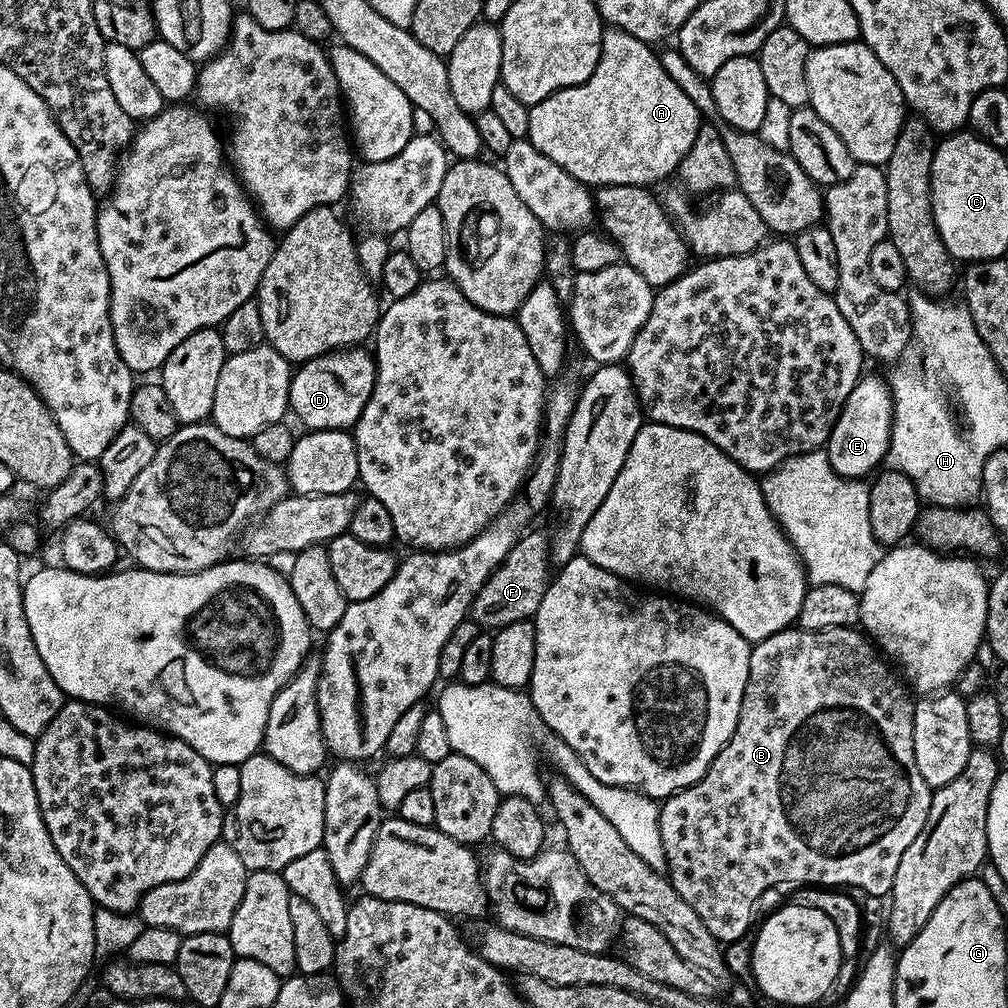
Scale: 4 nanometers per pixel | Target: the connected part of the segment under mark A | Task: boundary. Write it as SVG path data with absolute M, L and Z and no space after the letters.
M609 27L600 40L600 57L594 74L590 74L586 82L558 90L550 94L550 98L529 107L530 130L526 139L585 186L653 186L671 172L673 175L679 169L680 160L690 154L690 146L694 146L694 138L698 138L702 117L694 102L690 102L681 87L666 74L659 55L652 51L653 45Z

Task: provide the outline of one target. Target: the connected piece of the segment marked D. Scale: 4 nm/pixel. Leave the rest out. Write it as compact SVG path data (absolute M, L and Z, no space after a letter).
M353 346L335 352L328 352L324 356L315 356L312 360L303 361L293 371L288 395L288 407L291 415L297 416L305 425L305 429L314 432L326 430L348 430L358 422L362 410L366 410L366 402L370 402L370 394L374 390L376 381L376 362L367 347Z

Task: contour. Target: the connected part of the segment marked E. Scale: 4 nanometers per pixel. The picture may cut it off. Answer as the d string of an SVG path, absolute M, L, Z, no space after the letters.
M861 375L854 390L850 390L850 398L846 398L826 445L830 466L848 480L867 477L867 472L875 473L885 463L892 437L892 390L889 381L885 377L883 380L880 376L868 375Z

